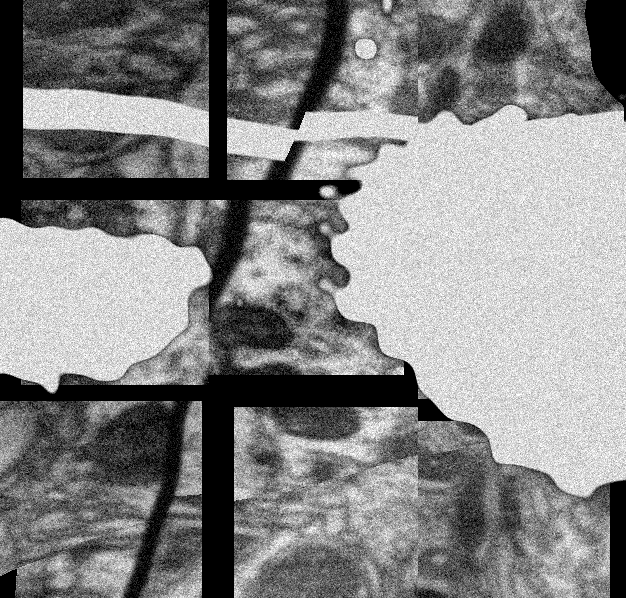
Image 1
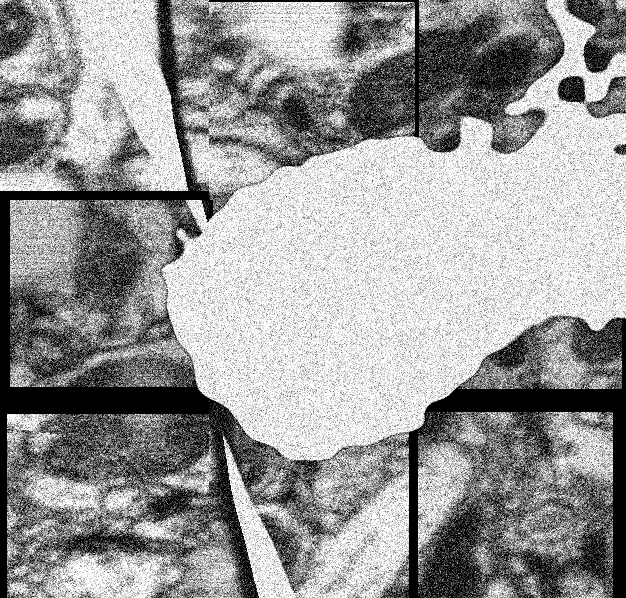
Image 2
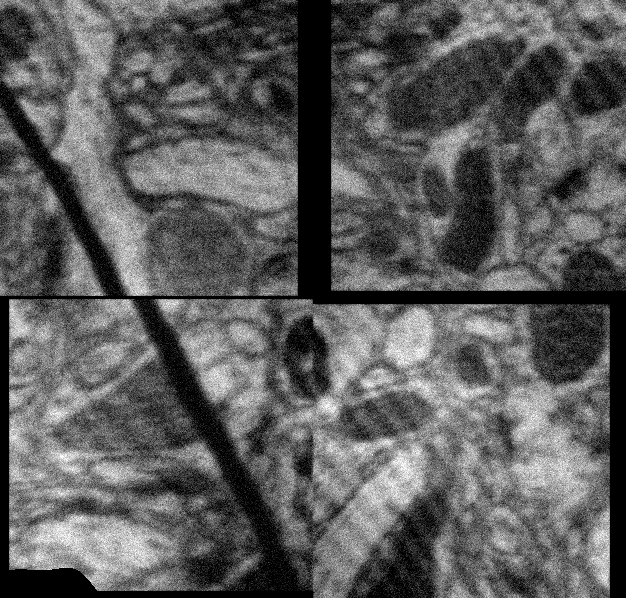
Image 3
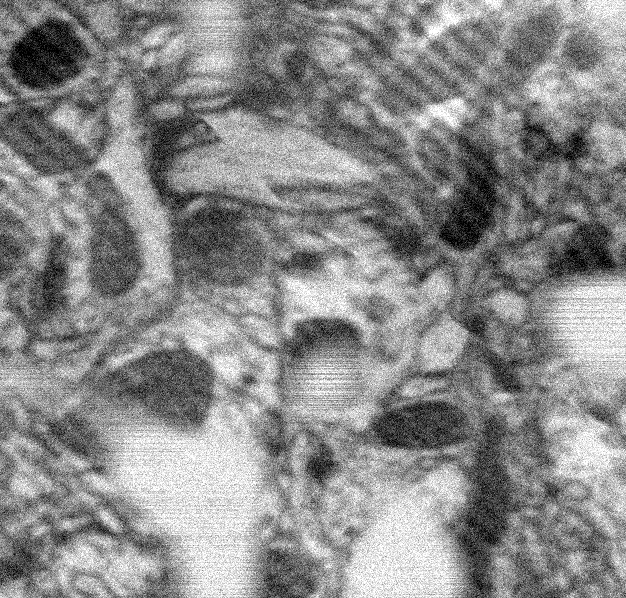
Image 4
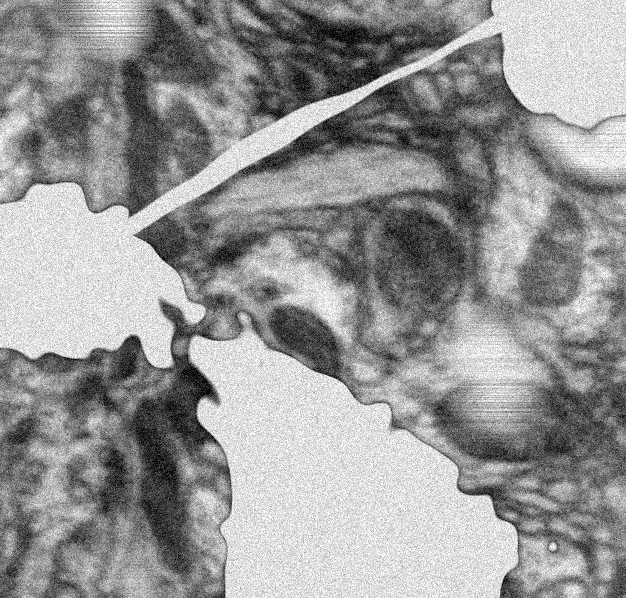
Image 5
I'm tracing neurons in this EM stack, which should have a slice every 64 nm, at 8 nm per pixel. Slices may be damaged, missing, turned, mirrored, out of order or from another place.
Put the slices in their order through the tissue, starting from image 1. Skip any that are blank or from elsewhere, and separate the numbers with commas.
1, 5, 4, 3, 2

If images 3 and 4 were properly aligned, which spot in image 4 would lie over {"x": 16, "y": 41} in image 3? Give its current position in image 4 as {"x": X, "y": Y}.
{"x": 56, "y": 49}

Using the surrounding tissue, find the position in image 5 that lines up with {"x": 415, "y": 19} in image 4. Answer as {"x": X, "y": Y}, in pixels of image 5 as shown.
{"x": 199, "y": 6}

